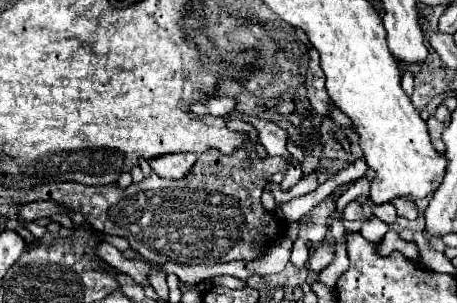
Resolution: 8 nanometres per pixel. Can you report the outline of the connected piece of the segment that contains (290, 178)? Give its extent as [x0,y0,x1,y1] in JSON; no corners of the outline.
[280,161,302,189]

